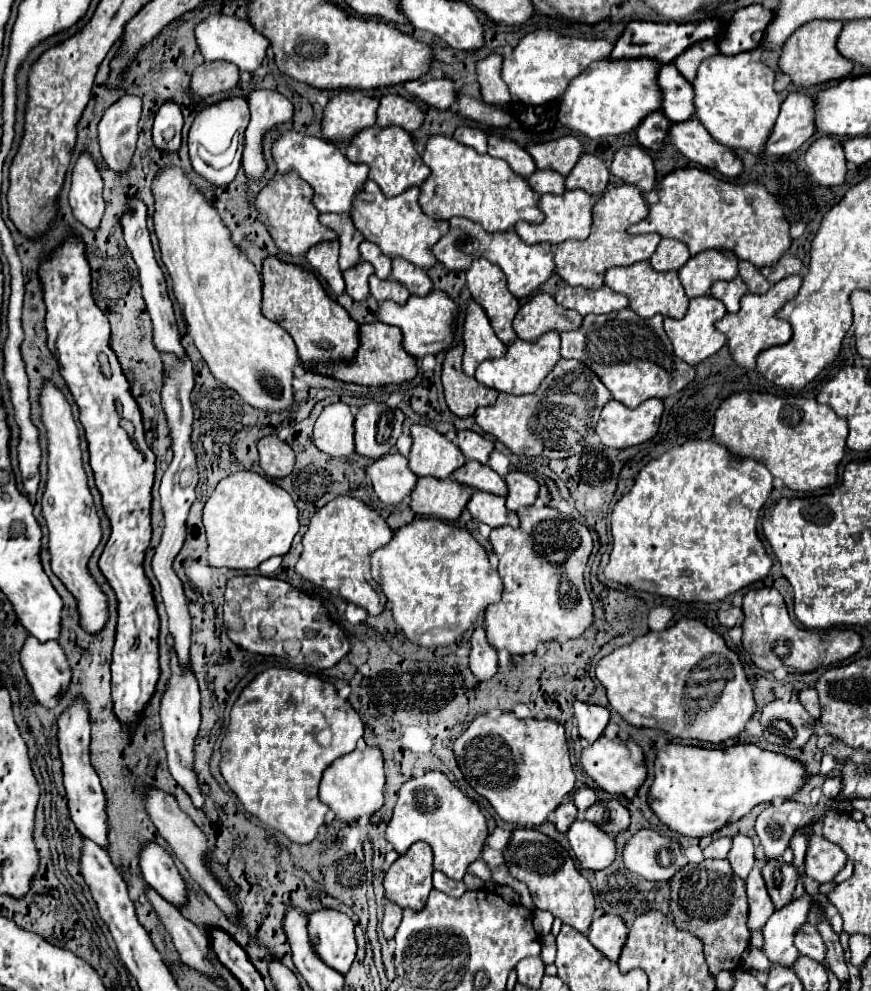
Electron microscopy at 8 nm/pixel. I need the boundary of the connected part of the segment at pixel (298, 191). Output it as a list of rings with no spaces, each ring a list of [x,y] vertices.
[[[295,172],[275,174],[267,182],[267,186],[263,186],[261,192],[257,194],[255,208],[281,252],[299,256],[299,254],[307,254],[307,250],[317,242],[337,240],[337,234],[331,228],[319,224],[319,212],[313,206],[311,198],[313,198],[313,190]]]

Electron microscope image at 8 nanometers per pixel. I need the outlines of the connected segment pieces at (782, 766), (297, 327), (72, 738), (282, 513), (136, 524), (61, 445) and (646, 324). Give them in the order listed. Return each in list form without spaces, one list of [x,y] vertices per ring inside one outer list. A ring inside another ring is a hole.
[[[667,744],[657,752],[649,806],[671,830],[703,838],[741,820],[757,804],[795,796],[803,788],[807,776],[805,766],[797,758],[767,752],[755,744],[737,744],[729,748]]]
[[[269,256],[263,260],[261,278],[263,278],[263,304],[261,304],[263,316],[277,322],[291,334],[301,362],[305,364],[337,362],[353,358],[359,342],[357,334],[359,324],[351,320],[351,316],[341,304],[329,298],[329,294],[325,292],[325,288],[321,286],[319,278],[313,272],[297,264],[281,262],[277,256]]]
[[[75,700],[59,718],[59,734],[57,734],[61,762],[63,762],[63,780],[65,780],[65,790],[69,798],[69,812],[79,834],[87,840],[93,840],[95,844],[101,844],[101,848],[105,848],[105,844],[109,844],[107,804],[105,804],[105,794],[103,794],[99,776],[89,762],[89,730],[91,730],[91,724],[89,724],[85,700]]]
[[[237,472],[223,478],[203,508],[203,524],[207,530],[209,566],[237,570],[251,570],[271,556],[287,554],[299,530],[293,498],[257,472]]]
[[[69,236],[61,250],[57,250],[49,260],[45,260],[39,268],[39,276],[45,290],[45,306],[47,306],[47,318],[45,326],[49,332],[49,350],[57,358],[61,366],[61,376],[65,378],[69,392],[73,394],[75,404],[79,406],[79,422],[85,428],[85,438],[89,444],[89,458],[91,468],[95,474],[97,490],[103,498],[103,508],[107,518],[111,520],[111,538],[99,558],[99,568],[105,574],[107,582],[117,594],[119,600],[119,620],[117,620],[117,638],[113,648],[113,660],[111,660],[111,696],[113,696],[113,712],[121,724],[133,724],[137,716],[141,716],[141,710],[145,710],[145,704],[155,694],[155,686],[159,682],[159,614],[153,600],[153,588],[149,578],[143,572],[143,558],[145,550],[151,542],[151,488],[155,482],[155,454],[145,442],[145,428],[141,422],[141,410],[137,402],[133,400],[129,382],[117,362],[115,352],[109,346],[109,322],[107,316],[97,308],[93,296],[91,296],[91,270],[85,258],[85,246],[81,244],[79,236]],[[121,420],[127,420],[133,424],[135,432],[133,438],[129,432],[121,426]]]
[[[47,382],[41,392],[41,408],[49,442],[49,480],[43,494],[43,516],[49,528],[51,570],[75,596],[77,610],[81,616],[81,628],[89,634],[97,634],[101,632],[101,628],[105,628],[109,620],[109,598],[101,590],[101,586],[95,584],[95,578],[87,568],[93,550],[101,542],[101,524],[81,462],[79,432],[73,422],[69,402],[51,382]]]
[[[625,308],[611,314],[589,314],[581,328],[561,332],[561,356],[581,360],[609,388],[615,400],[637,408],[647,398],[667,398],[677,394],[695,378],[695,368],[673,354],[671,340],[663,330],[663,316],[639,318]]]

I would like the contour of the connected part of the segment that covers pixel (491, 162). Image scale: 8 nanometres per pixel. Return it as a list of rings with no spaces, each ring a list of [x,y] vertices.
[[[437,134],[427,140],[423,162],[431,168],[431,176],[419,186],[419,204],[423,212],[435,220],[463,216],[481,224],[487,232],[509,230],[517,220],[543,220],[543,212],[537,208],[537,194],[529,188],[525,178],[509,168],[505,160],[491,158],[489,154],[481,156],[473,152],[473,148]]]

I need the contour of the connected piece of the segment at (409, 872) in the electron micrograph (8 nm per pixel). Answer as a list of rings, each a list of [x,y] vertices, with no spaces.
[[[415,842],[391,864],[385,874],[385,896],[401,908],[421,910],[427,902],[433,874],[433,850],[427,842]]]

